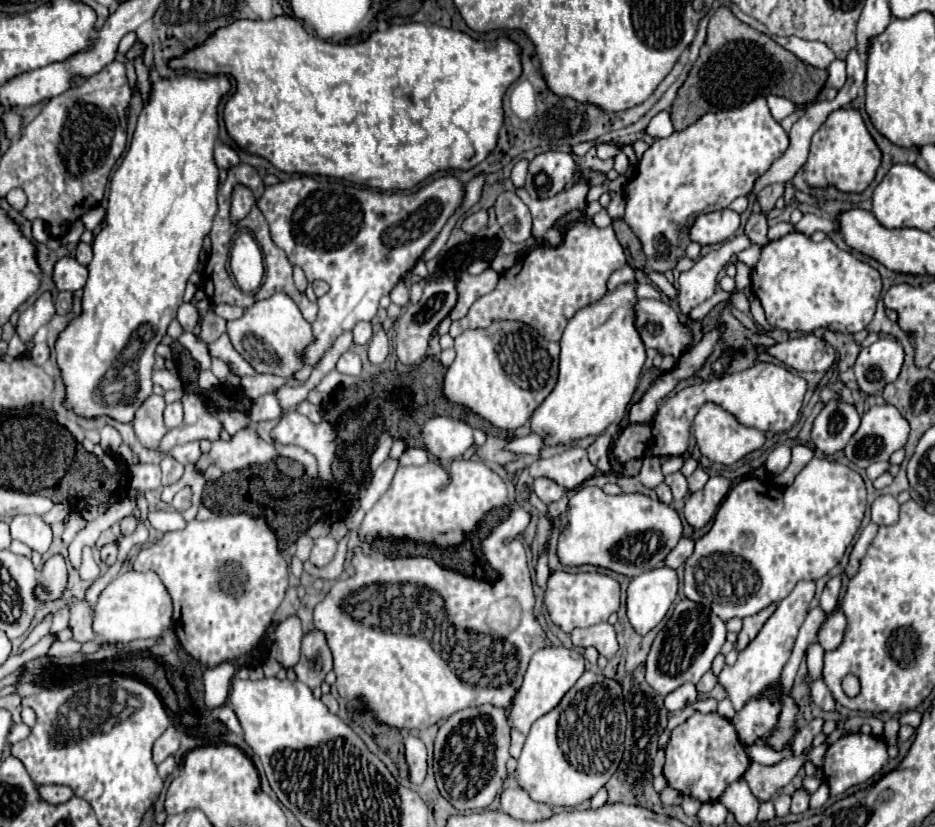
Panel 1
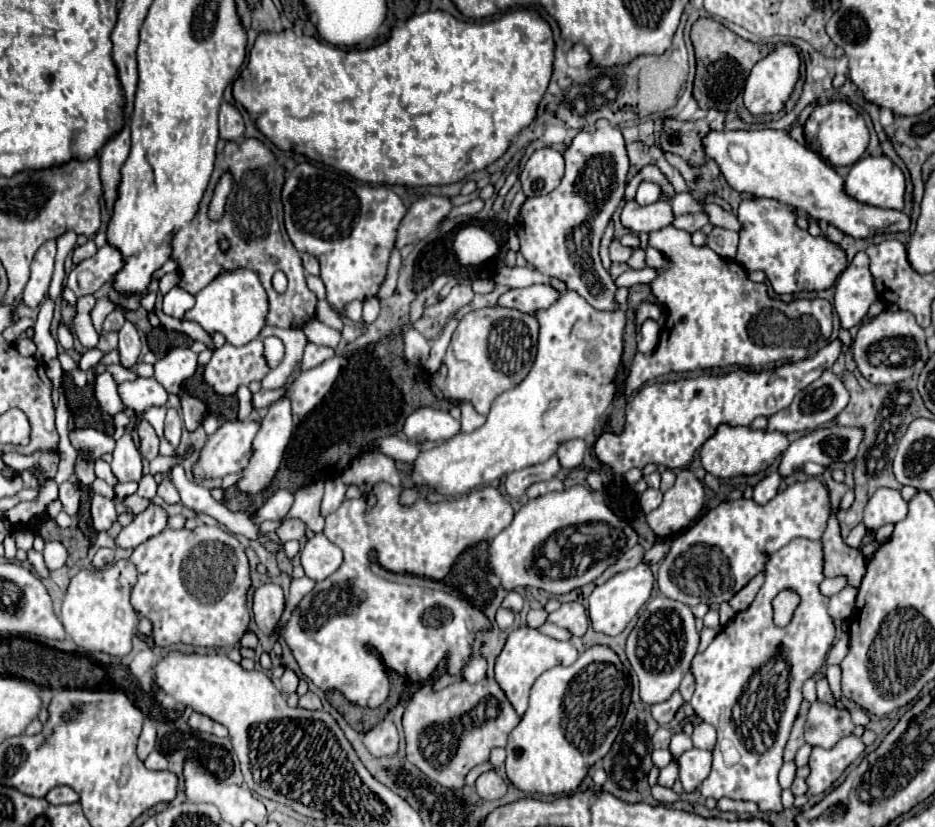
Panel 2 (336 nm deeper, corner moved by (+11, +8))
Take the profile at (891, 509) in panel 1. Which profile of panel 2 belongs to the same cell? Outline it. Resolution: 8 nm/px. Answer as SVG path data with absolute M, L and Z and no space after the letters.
M879 488L865 508L865 526L877 530L883 524L897 524L907 516L907 502L901 498L899 490Z

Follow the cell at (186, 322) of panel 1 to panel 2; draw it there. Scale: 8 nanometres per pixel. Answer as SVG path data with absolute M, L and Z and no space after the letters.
M171 288L163 296L163 312L167 316L173 316L173 318L183 318L183 314L189 308L193 308L193 304L195 304L195 298L181 288Z

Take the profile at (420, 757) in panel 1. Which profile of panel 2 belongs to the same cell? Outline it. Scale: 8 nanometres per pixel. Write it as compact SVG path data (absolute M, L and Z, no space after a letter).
M385 718L375 728L363 734L363 742L373 756L393 756L397 752L399 734L395 724L389 718Z

